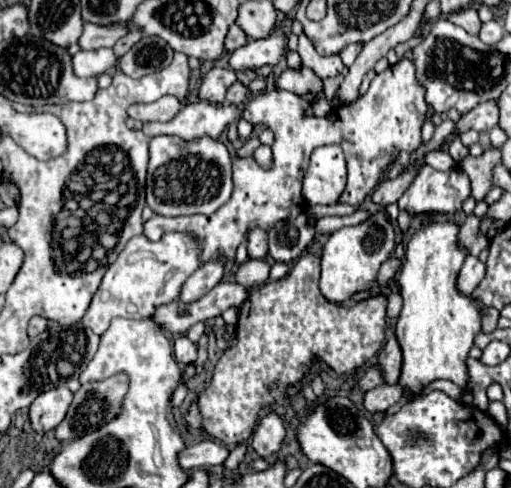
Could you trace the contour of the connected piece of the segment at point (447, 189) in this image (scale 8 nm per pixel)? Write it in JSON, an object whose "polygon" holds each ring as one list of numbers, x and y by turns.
{"polygon":[[426,163,420,165,418,173,414,175,414,181,398,201,400,211,408,211,408,215,426,215,426,213,444,213,454,215,462,209,462,203,470,197,470,179,466,171,462,169,450,169,450,171,438,171]]}

